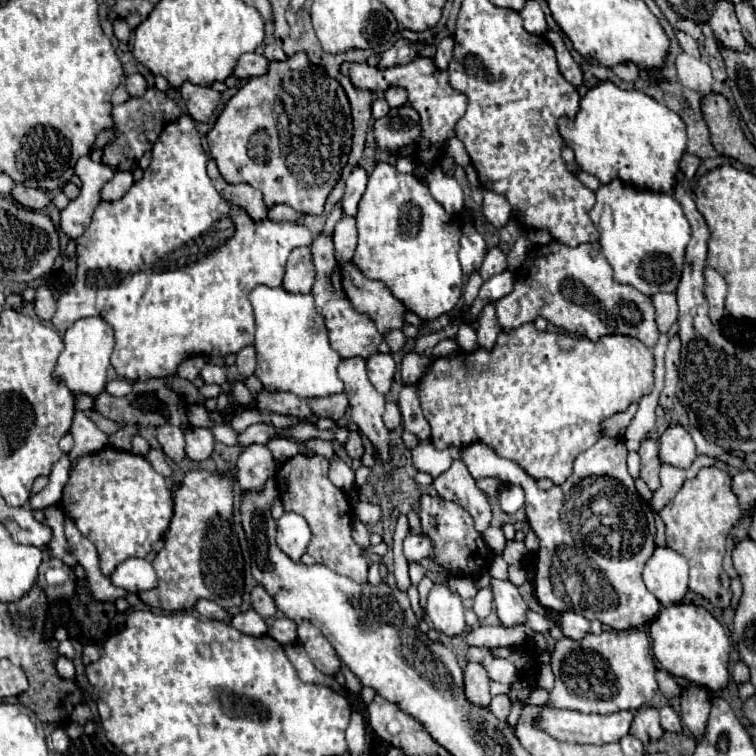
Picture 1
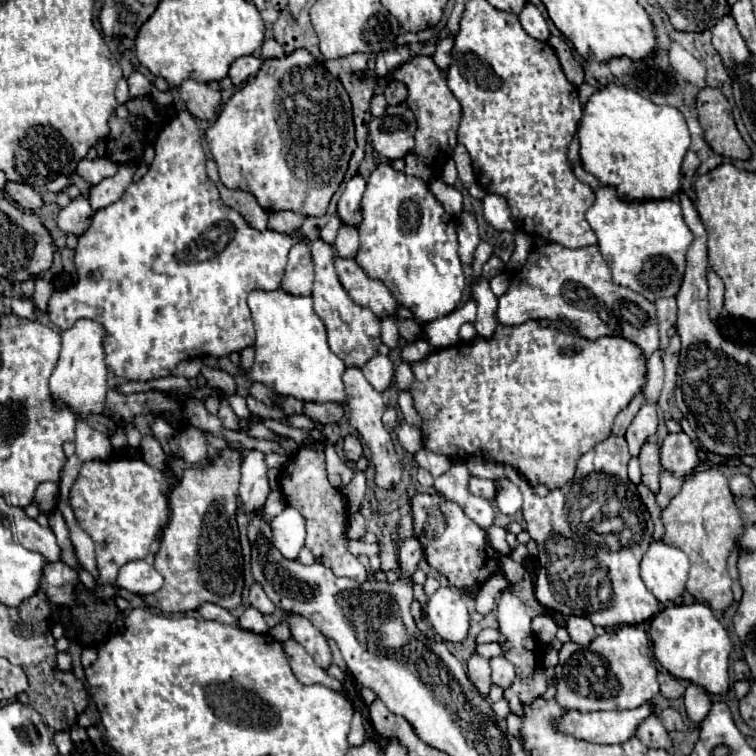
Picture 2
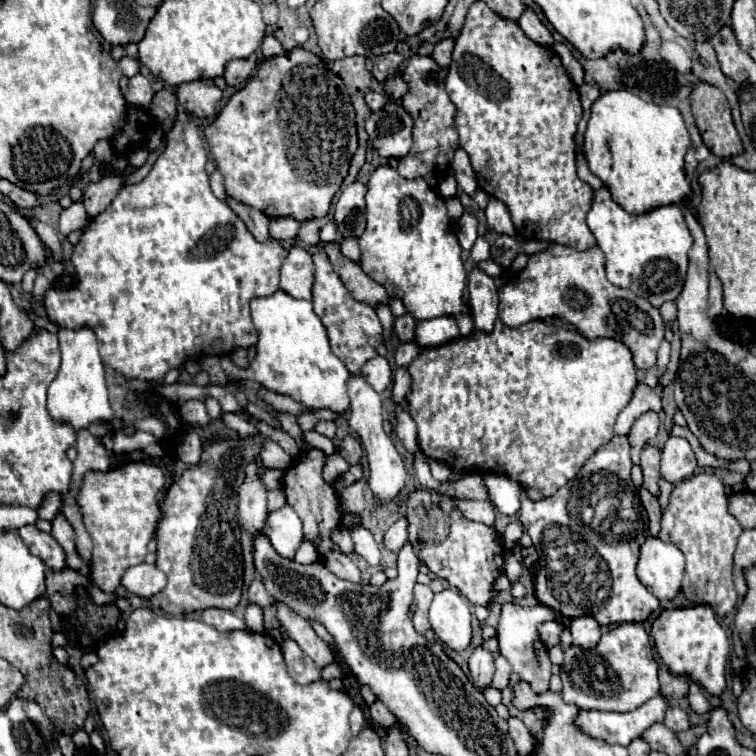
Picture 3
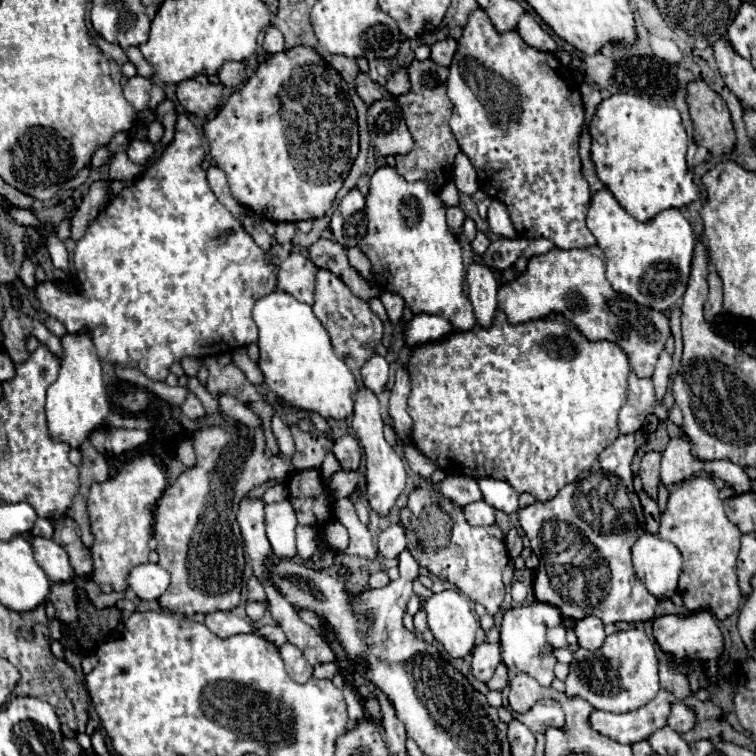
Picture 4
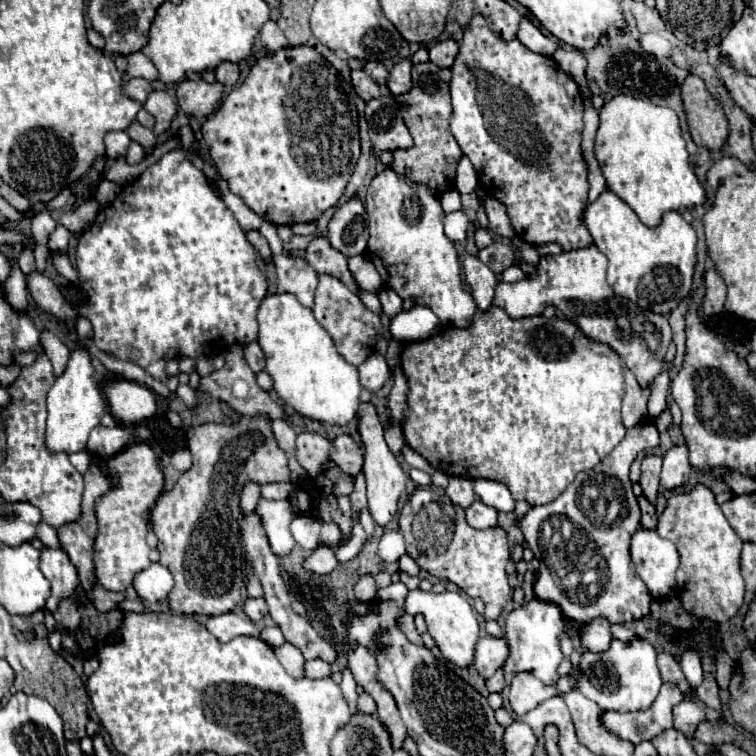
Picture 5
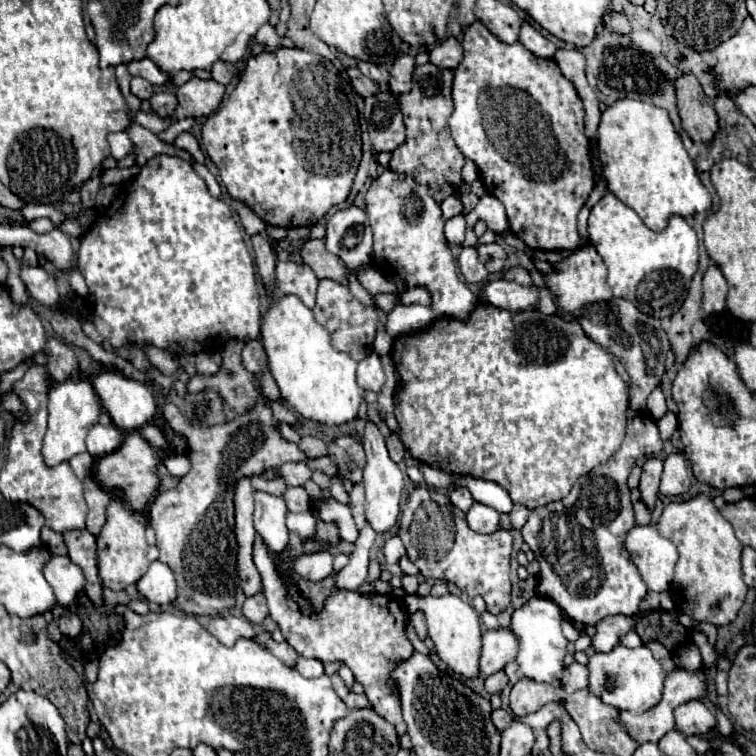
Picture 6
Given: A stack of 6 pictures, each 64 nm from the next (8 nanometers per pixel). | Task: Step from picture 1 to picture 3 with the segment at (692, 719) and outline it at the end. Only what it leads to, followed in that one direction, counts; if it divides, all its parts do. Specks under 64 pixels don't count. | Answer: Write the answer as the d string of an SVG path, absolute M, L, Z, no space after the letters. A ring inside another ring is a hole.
M690 680L688 702L690 702L692 712L696 712L696 714L704 714L704 712L708 712L708 710L712 708L712 706L710 706L710 702L706 700L706 696L704 696L704 690L702 690L702 688L700 688L700 684L696 684L694 680Z

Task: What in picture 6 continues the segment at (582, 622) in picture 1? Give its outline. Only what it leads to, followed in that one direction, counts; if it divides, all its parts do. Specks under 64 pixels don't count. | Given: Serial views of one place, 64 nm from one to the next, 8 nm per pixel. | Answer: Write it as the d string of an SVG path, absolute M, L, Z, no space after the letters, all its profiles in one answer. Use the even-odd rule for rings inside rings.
M606 616L596 624L596 634L592 638L592 648L596 652L610 652L618 642L620 636L632 630L638 616L626 618L626 616Z

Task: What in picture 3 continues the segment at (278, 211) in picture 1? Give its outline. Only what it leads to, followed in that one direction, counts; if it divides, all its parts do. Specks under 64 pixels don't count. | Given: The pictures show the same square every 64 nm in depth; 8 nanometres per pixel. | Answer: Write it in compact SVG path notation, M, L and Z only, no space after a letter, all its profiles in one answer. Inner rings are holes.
M272 218L270 220L270 234L276 236L278 240L292 240L298 234L302 222L294 218Z

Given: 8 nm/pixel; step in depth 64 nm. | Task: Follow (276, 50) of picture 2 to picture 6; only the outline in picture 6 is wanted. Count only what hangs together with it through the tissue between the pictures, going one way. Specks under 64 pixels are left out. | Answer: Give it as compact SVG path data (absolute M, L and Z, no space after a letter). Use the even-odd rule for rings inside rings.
M264 24L260 30L258 30L258 34L256 34L256 40L258 40L258 44L262 44L262 46L266 46L268 50L274 50L274 48L280 48L280 46L287 47L292 46L292 42L290 42L288 37L278 36L278 32L276 32L276 28L272 26L272 24Z

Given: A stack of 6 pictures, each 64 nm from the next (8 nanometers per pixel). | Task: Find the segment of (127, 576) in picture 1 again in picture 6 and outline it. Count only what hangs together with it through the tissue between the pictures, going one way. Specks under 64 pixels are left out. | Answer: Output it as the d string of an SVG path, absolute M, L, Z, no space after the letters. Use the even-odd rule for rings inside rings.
M152 562L136 582L138 592L154 604L170 604L176 598L176 582L172 570L162 562Z

